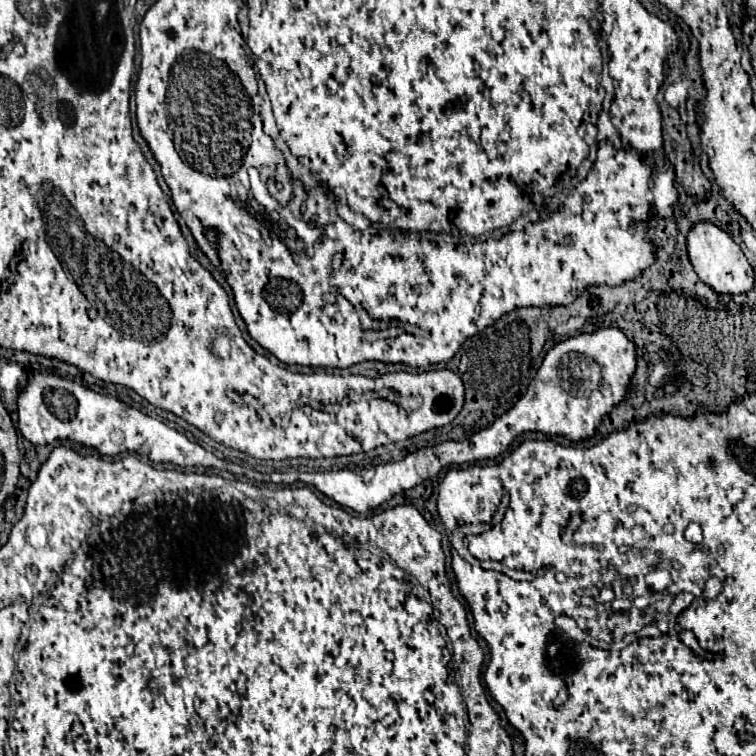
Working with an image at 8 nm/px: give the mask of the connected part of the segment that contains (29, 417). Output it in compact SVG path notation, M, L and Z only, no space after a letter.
M35 372L31 376L31 380L19 390L17 416L19 416L19 430L23 438L27 438L29 442L37 446L45 446L55 440L71 440L83 446L91 446L99 450L99 454L107 454L107 456L115 456L121 452L139 452L141 446L147 446L151 462L175 464L183 468L191 468L191 466L219 468L239 478L241 476L245 478L245 472L247 472L239 464L219 460L215 454L187 440L181 432L139 412L137 408L131 408L117 398L103 396L73 380L67 380L55 374Z

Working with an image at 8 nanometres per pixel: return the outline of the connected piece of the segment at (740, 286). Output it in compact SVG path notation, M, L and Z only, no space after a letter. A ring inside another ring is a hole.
M711 222L695 224L687 238L687 252L697 276L717 294L745 294L753 290L755 274L743 250L739 248L739 244L733 242L733 238L727 232L723 232L715 224Z

